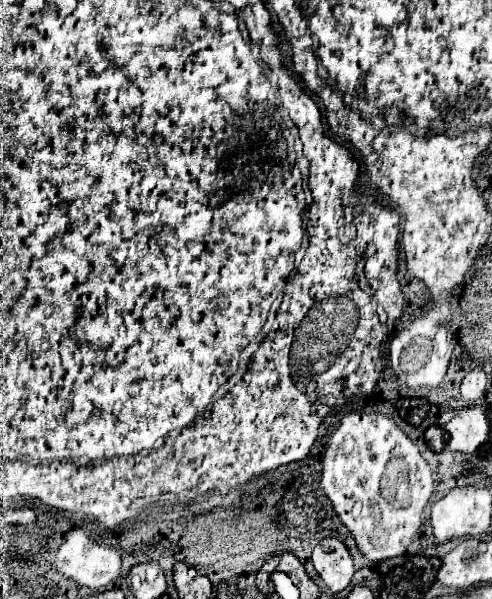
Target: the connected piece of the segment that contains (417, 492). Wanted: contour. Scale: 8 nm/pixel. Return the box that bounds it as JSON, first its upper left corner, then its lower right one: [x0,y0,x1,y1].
[322,412,434,566]

